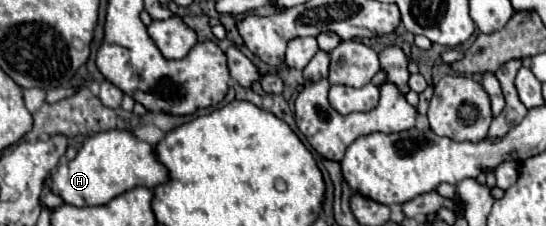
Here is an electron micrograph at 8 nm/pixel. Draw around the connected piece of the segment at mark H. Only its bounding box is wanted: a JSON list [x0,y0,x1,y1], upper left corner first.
[44,131,166,207]

